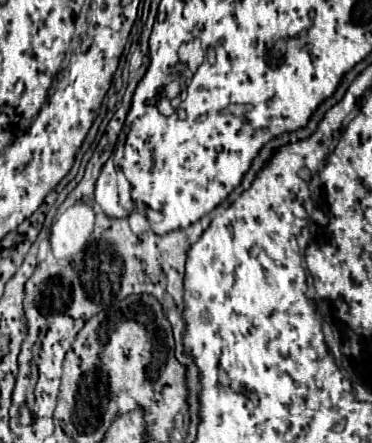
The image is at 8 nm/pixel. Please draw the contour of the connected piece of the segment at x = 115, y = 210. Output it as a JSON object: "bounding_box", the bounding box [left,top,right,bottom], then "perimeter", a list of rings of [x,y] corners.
{"bounding_box":[94,161,126,219],"perimeter":[[[106,161],[100,177],[96,181],[96,189],[94,189],[94,201],[98,203],[98,207],[102,209],[102,213],[106,217],[114,217],[114,219],[122,219],[126,217],[126,209],[118,205],[118,189],[116,189],[116,171],[112,171],[110,163]]]}

